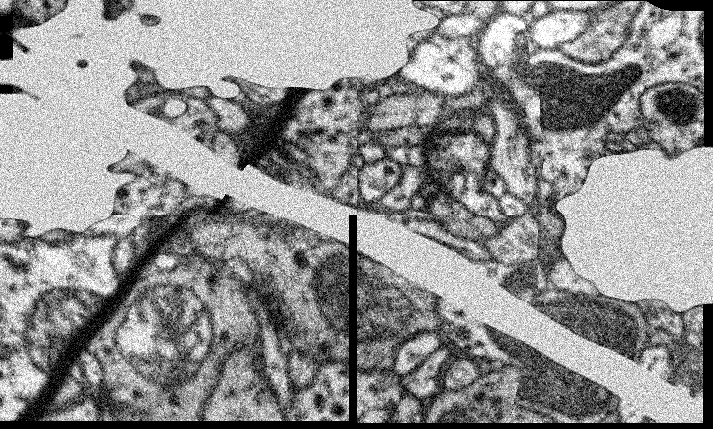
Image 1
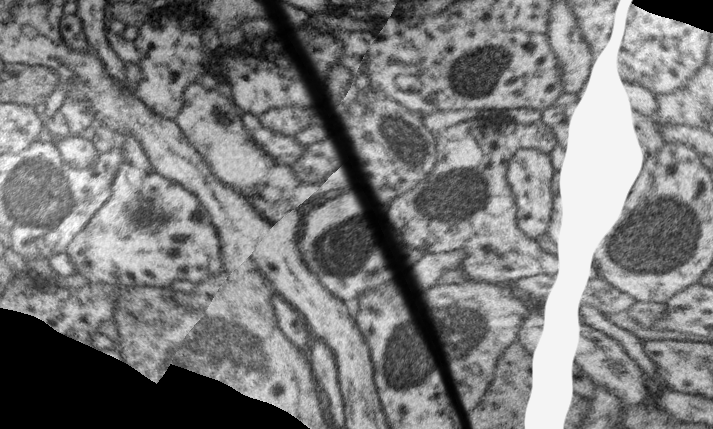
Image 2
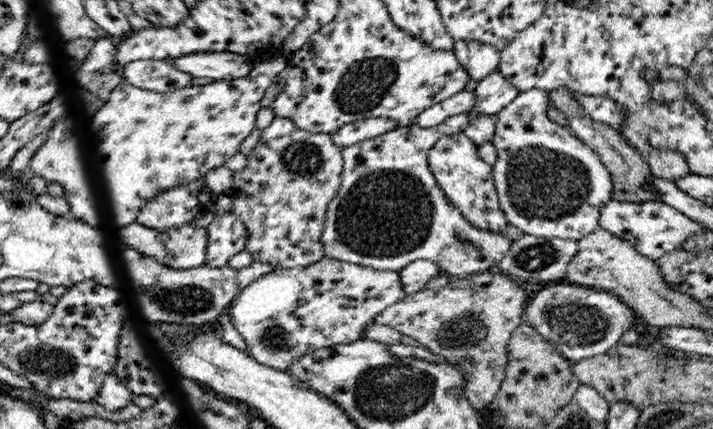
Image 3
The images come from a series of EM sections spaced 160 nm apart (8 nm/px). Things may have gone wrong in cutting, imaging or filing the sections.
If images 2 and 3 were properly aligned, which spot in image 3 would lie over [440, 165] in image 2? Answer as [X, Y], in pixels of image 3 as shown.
[353, 187]

